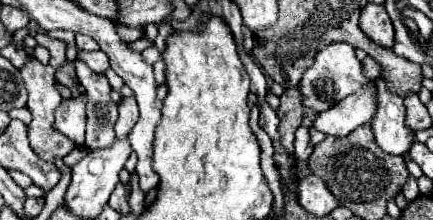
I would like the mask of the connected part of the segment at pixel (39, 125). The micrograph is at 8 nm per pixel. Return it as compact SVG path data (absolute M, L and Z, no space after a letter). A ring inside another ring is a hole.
M28 57L28 61L24 63L24 67L20 69L26 91L28 91L28 109L32 113L32 123L28 125L28 139L30 139L30 147L34 149L34 153L44 159L44 161L54 161L60 159L64 155L68 155L74 149L74 143L70 143L70 139L66 139L66 135L56 133L54 131L54 112L62 101L60 93L54 89L54 69L48 65L42 65L36 57Z

